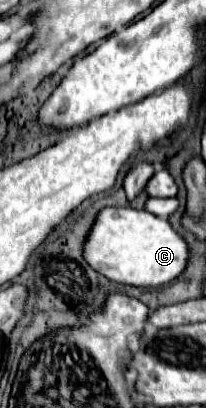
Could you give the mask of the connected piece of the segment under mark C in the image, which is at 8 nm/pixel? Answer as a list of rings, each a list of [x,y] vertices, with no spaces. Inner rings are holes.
[[[119,206],[97,212],[83,242],[83,258],[91,268],[95,268],[95,272],[113,282],[157,288],[169,284],[183,272],[185,260],[189,258],[189,248],[167,220],[161,220],[145,210]]]

